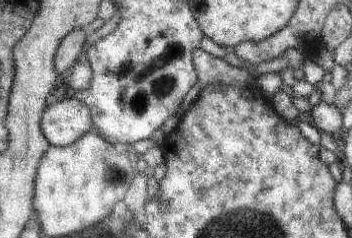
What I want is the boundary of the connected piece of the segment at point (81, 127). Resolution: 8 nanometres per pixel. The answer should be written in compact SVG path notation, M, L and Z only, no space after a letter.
M61 97L46 110L43 129L52 146L74 145L86 133L96 131L93 110L76 97Z

